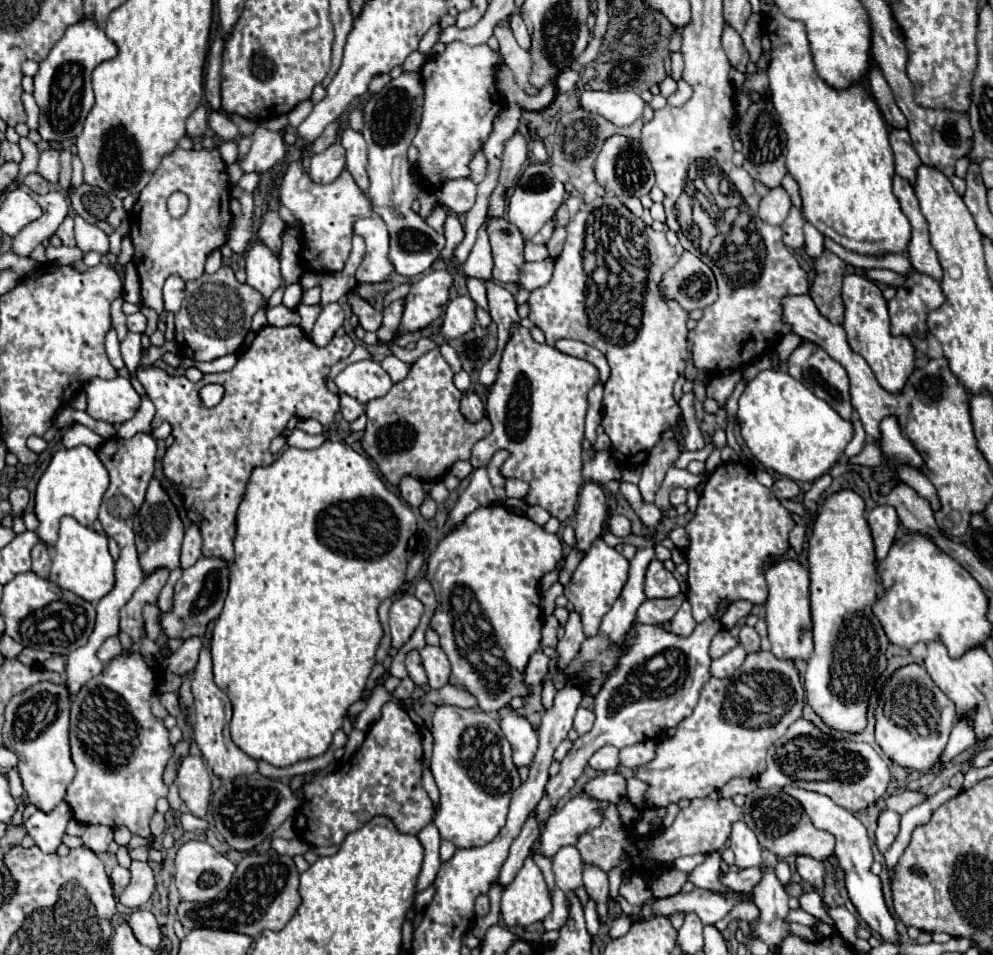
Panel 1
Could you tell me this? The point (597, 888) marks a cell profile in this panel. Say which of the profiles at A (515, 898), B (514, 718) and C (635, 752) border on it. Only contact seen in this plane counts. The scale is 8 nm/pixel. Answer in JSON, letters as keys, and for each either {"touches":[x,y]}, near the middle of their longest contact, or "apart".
{"A":"apart","B":"apart","C":"apart"}

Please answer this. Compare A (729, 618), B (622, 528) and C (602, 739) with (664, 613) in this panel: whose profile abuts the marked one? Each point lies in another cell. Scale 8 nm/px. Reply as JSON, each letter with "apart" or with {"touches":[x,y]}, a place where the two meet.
{"A":"apart","B":"apart","C":{"touches":[648,623]}}

